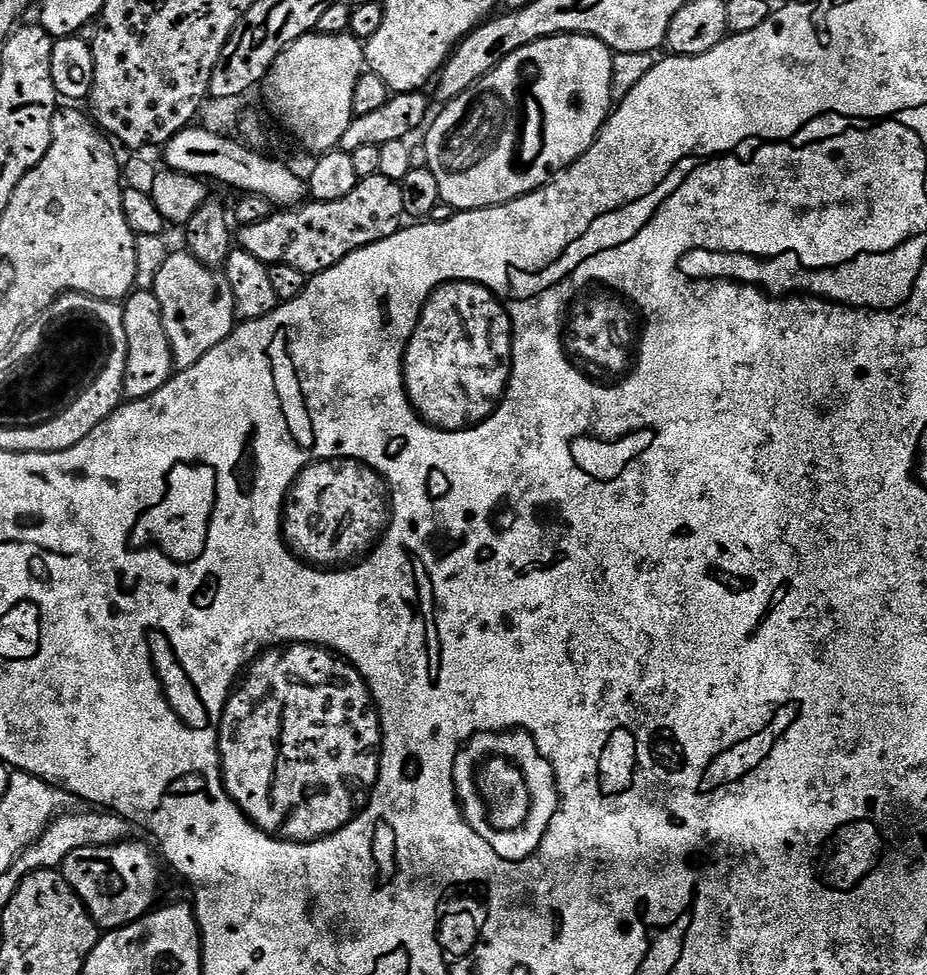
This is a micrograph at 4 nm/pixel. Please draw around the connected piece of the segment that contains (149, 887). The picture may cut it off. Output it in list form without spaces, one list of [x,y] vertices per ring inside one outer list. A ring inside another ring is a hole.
[[[121,842],[109,844],[106,848],[83,848],[74,850],[62,865],[64,876],[70,882],[70,886],[78,894],[78,898],[84,903],[84,908],[92,916],[92,921],[104,930],[115,930],[132,924],[135,920],[141,920],[153,911],[157,903],[156,891],[160,888],[160,868],[152,857],[152,852],[144,844],[132,844],[133,842]]]

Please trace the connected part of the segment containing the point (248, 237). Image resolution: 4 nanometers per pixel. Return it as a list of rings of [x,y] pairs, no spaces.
[[[384,175],[366,178],[346,198],[338,198],[338,202],[305,202],[295,208],[273,211],[262,222],[243,225],[240,233],[235,233],[235,243],[239,251],[254,254],[258,262],[294,266],[294,270],[302,270],[309,278],[330,270],[330,266],[338,266],[354,250],[390,238],[405,223],[399,183]]]

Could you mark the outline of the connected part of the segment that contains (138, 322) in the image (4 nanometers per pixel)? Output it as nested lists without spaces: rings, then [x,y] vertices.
[[[136,290],[123,301],[128,362],[125,368],[124,393],[128,400],[152,396],[174,375],[170,338],[163,325],[162,308],[152,290]]]

